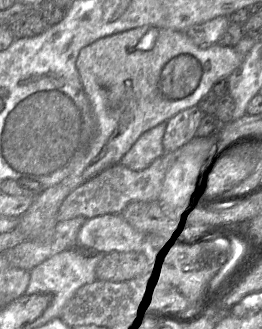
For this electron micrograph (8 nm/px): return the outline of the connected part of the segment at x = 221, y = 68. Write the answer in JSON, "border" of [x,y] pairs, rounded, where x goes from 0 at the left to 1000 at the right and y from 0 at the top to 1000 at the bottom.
{"border":[[[592,79],[527,82],[401,109],[313,146],[290,179],[290,207],[363,365],[363,410],[260,535],[225,559],[164,574],[130,602],[118,626],[73,663],[65,696],[99,726],[195,723],[214,687],[210,647],[286,571],[393,508],[462,495],[466,477],[542,404],[630,374],[660,347],[740,325],[817,252],[863,240],[920,198],[927,173],[889,143],[836,134],[760,146],[691,94]]]}

